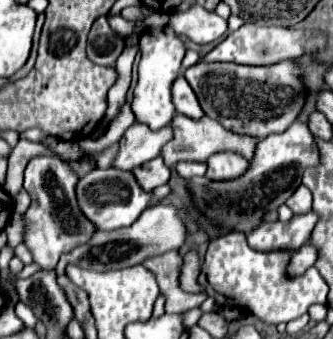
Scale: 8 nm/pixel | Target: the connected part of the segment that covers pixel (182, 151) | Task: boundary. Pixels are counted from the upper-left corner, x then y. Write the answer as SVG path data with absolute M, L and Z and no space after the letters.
M176 113L170 121L170 127L174 129L174 137L162 147L162 153L160 153L162 159L166 161L166 165L176 165L178 161L206 161L216 151L242 153L246 159L252 159L252 155L254 155L254 147L256 147L254 137L236 135L236 133L224 129L218 121L214 121L210 117L190 119L190 117L182 117L180 113Z

